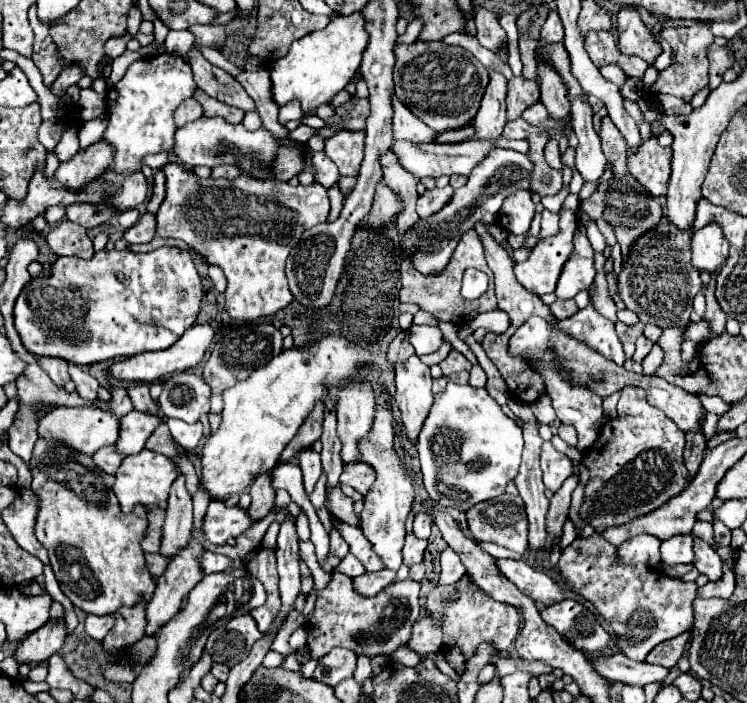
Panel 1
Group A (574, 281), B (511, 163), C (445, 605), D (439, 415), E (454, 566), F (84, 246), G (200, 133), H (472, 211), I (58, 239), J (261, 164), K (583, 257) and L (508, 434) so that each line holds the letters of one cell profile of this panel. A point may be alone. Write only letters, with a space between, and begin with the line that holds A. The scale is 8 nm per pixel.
A K
B H
C
D L
E
F I
G J

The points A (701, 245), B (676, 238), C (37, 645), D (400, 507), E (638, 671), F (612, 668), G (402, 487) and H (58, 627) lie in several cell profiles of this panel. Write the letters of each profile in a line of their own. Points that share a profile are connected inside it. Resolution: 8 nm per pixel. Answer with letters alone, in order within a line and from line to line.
A
B
C H
D G
E F

